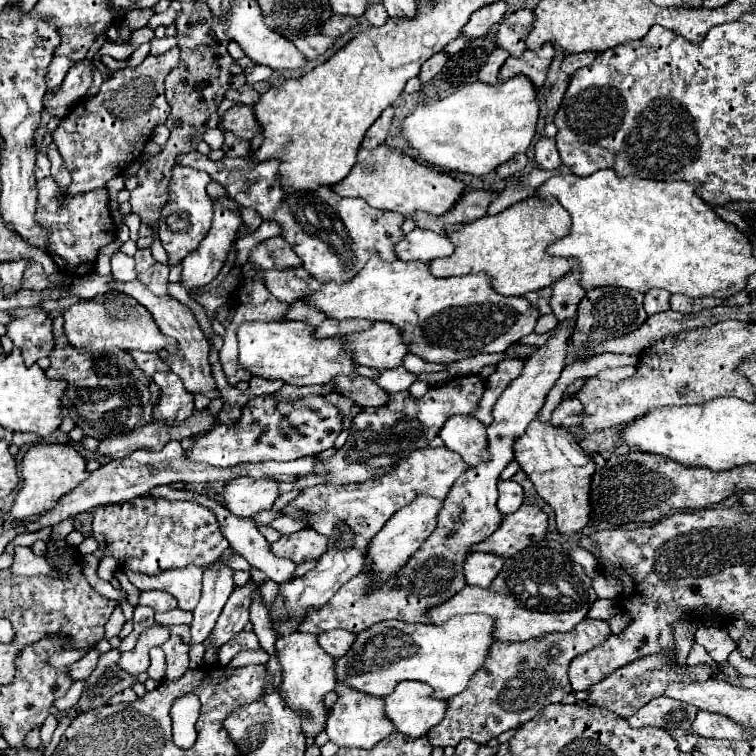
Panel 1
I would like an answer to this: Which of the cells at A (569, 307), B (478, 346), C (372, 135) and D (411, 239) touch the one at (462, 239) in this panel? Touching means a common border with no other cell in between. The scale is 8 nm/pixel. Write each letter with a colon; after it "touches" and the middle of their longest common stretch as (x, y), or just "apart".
A: touches (560, 276)
B: touches (473, 273)
C: apart
D: touches (448, 255)

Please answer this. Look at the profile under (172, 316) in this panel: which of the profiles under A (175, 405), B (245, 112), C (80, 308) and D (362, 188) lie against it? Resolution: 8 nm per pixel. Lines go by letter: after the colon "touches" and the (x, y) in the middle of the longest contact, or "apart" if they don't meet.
A: touches (182, 380)
B: apart
C: touches (152, 318)
D: apart

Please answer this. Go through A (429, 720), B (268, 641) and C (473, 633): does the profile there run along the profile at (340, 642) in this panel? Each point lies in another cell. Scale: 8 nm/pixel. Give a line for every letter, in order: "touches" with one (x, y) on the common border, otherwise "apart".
A: apart
B: apart
C: touches (348, 648)

